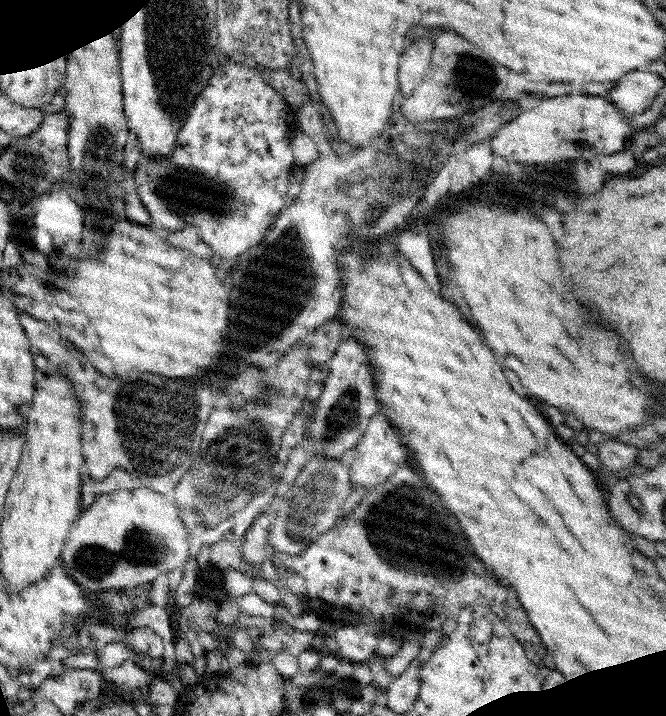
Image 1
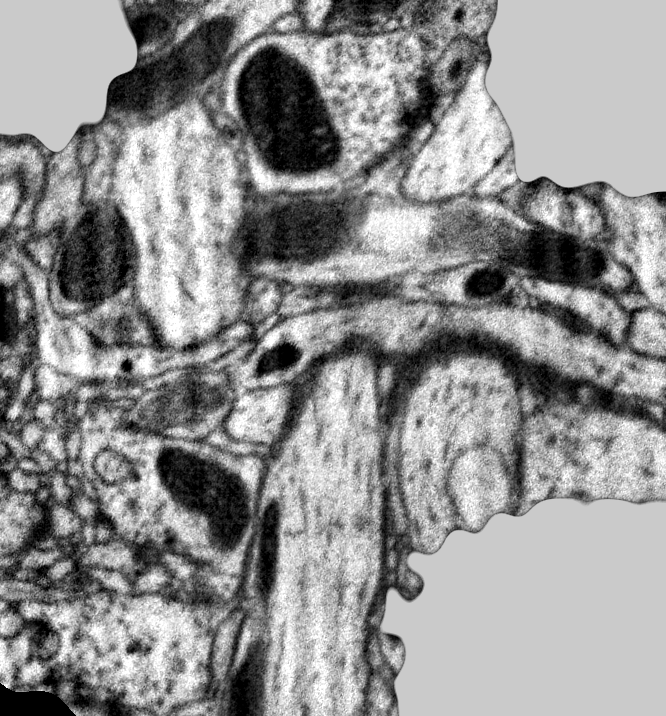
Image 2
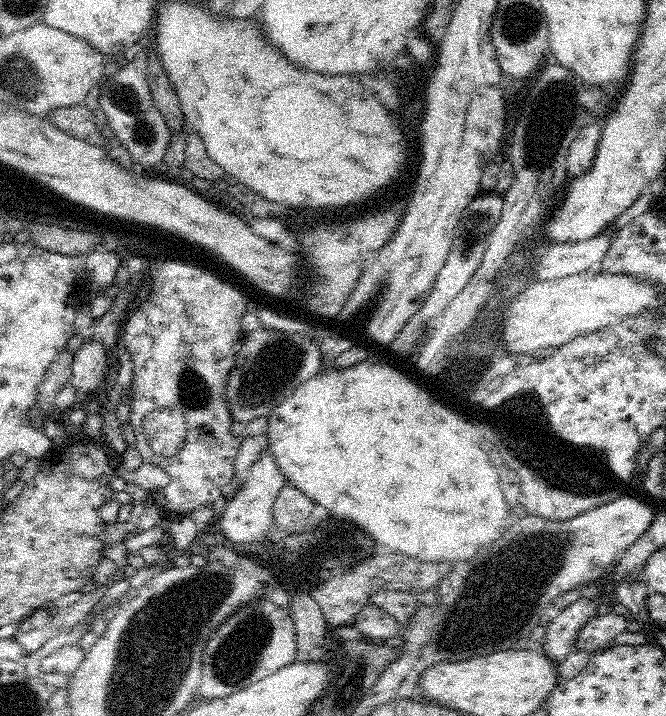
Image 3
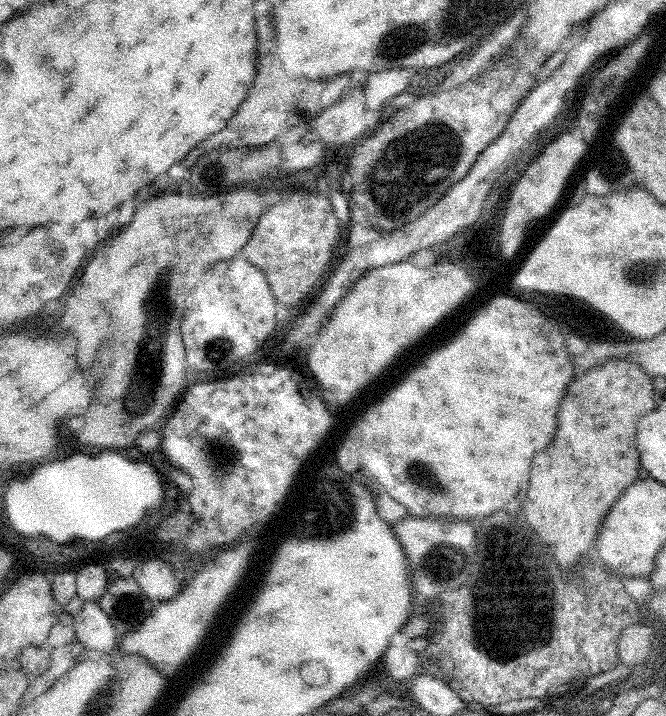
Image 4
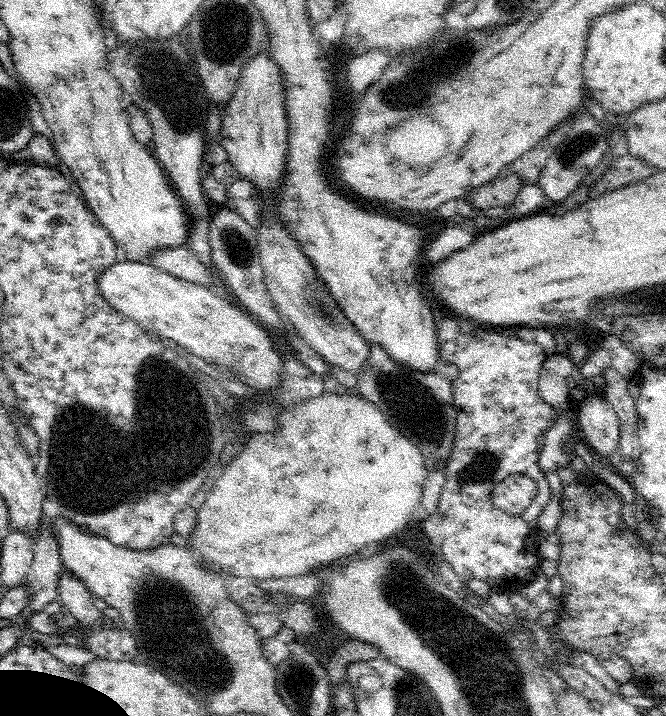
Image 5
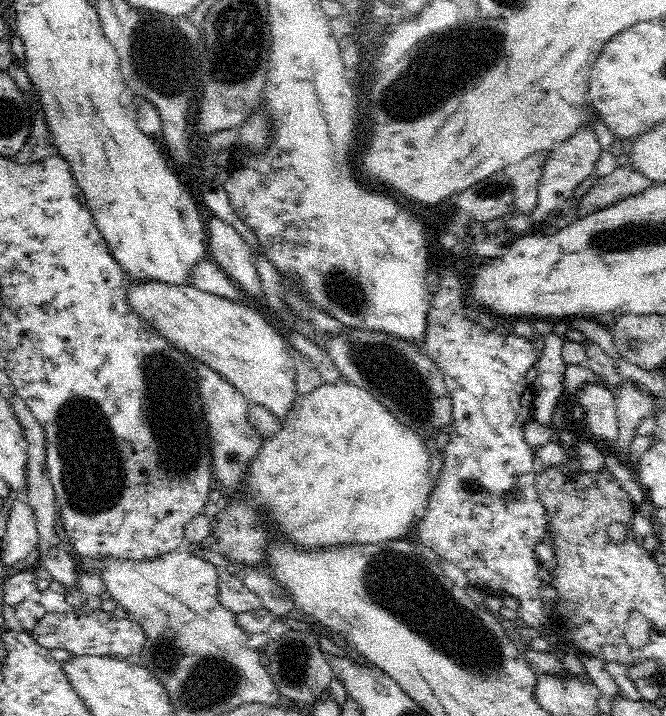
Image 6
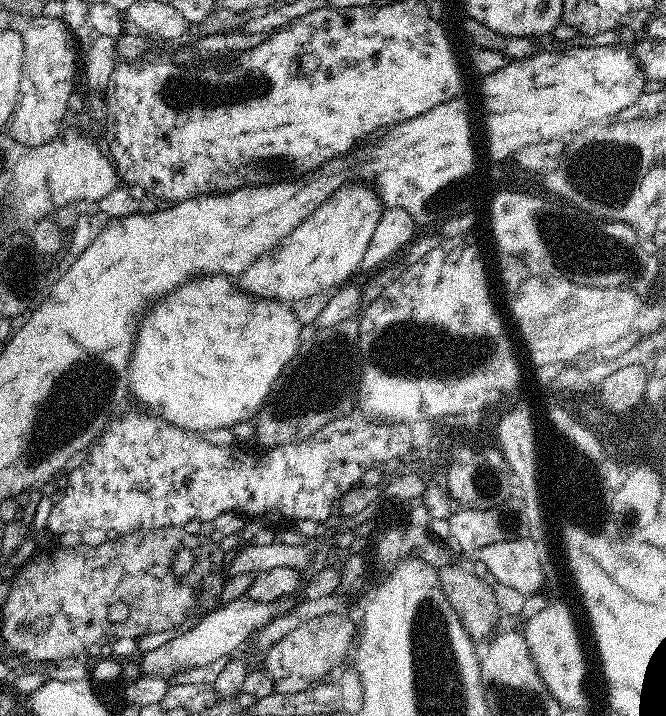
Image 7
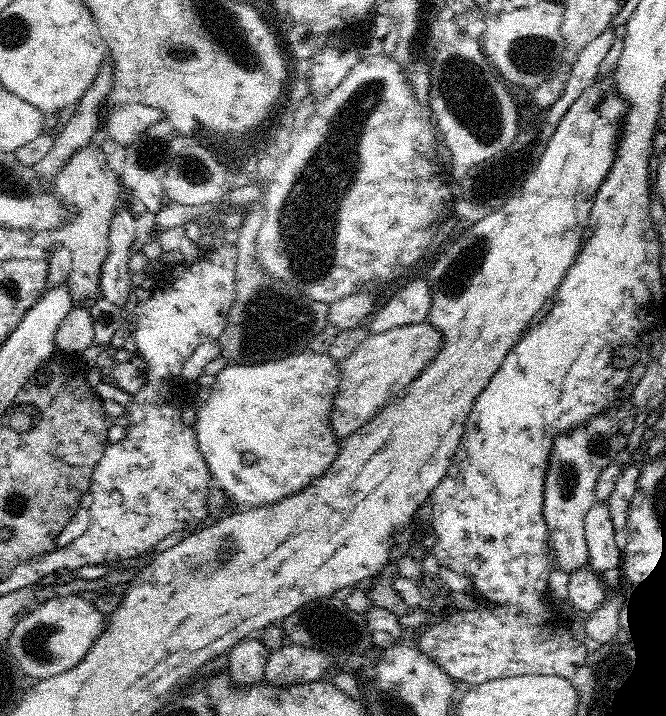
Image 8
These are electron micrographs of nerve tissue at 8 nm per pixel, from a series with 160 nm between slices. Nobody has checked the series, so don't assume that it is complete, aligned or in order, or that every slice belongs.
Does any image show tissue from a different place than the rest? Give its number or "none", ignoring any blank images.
4

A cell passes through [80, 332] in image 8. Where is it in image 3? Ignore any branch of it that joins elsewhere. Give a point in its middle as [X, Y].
[89, 367]

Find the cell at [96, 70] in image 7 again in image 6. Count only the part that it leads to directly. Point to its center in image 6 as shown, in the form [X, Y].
[40, 493]

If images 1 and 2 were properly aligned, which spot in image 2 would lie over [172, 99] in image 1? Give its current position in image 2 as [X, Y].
[327, 26]

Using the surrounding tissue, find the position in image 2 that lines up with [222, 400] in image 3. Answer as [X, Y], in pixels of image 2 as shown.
[166, 425]

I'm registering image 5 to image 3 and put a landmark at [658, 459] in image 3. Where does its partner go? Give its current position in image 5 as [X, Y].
[19, 424]

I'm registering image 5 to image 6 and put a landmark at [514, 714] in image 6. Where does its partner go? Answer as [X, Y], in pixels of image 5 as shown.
[515, 711]

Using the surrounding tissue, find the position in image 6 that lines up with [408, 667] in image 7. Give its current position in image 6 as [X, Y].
[664, 259]

